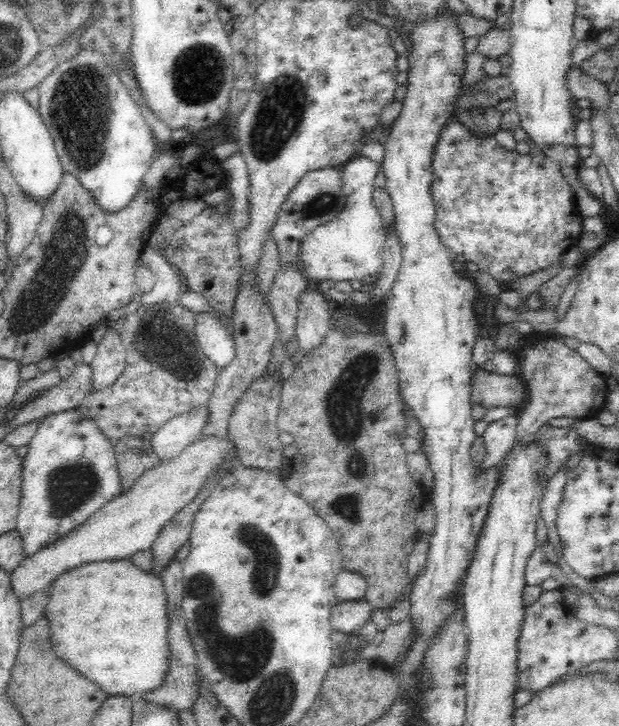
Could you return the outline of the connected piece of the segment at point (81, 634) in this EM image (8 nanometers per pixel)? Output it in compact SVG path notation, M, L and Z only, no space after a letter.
M129 558L96 561L93 563L81 564L80 566L71 568L69 571L63 572L58 579L46 588L48 602L43 610L43 616L49 622L50 634L52 634L52 642L54 642L54 652L58 654L58 658L62 658L64 662L68 662L74 670L78 670L82 676L86 676L88 680L100 684L104 688L104 692L108 694L118 694L127 697L137 697L145 692L153 691L158 688L165 679L165 674L169 662L169 643L167 640L167 630L169 627L167 600L164 590L164 584L158 576L154 576L151 571L142 570L134 564Z

